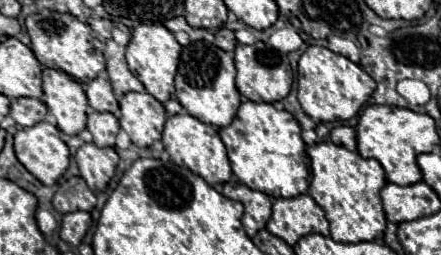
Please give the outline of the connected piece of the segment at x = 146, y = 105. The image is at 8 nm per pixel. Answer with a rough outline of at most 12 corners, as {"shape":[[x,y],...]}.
{"shape":[[151,94],[121,98],[121,128],[139,148],[161,140],[167,120]]}

